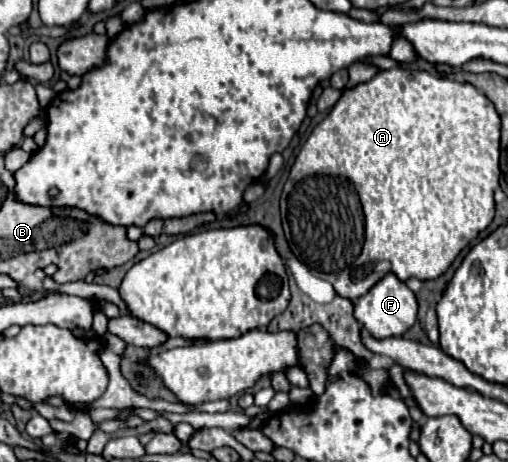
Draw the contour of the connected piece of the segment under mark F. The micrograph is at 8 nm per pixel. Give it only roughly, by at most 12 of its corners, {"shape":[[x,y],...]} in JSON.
{"shape":[[387,273],[355,303],[375,337],[401,337],[417,319],[413,291]]}

